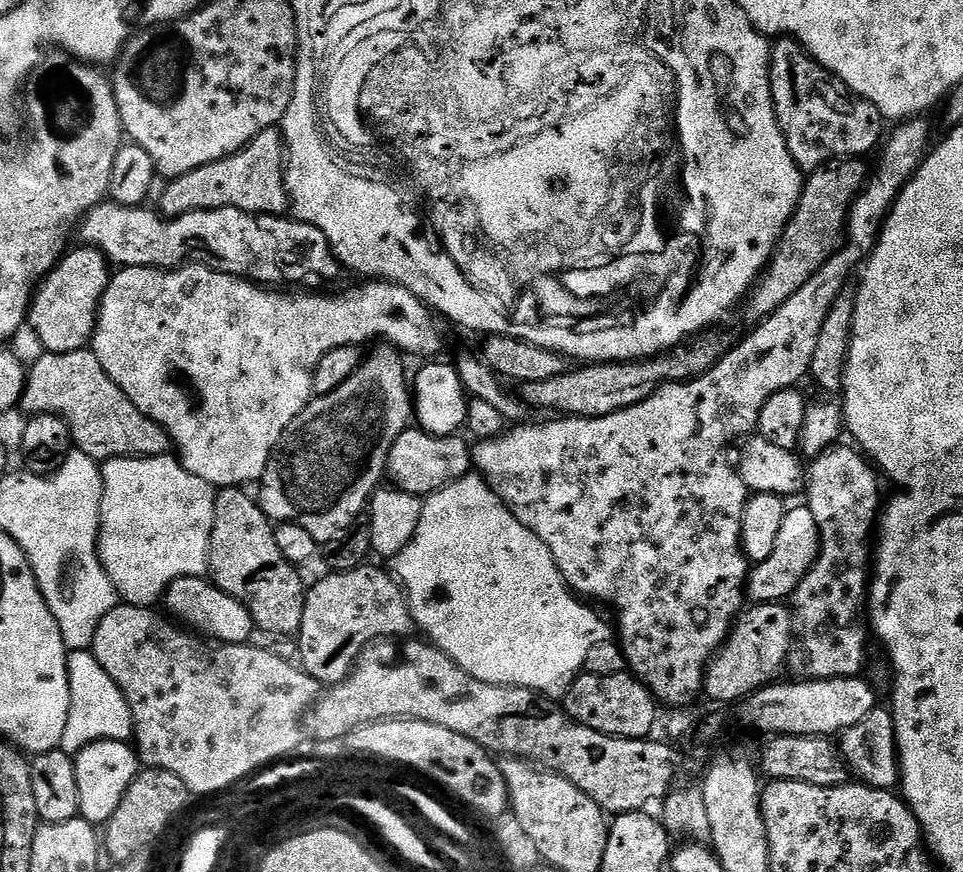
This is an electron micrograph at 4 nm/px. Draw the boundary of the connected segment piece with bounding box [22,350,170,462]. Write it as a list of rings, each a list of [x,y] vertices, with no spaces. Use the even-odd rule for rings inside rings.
[[[91,350],[78,352],[44,352],[36,360],[36,365],[29,367],[26,372],[26,383],[22,397],[22,408],[28,414],[54,414],[61,416],[72,432],[73,445],[84,452],[91,460],[103,462],[119,456],[163,456],[169,451],[168,436],[154,421],[146,418],[122,390],[102,370],[102,362]]]

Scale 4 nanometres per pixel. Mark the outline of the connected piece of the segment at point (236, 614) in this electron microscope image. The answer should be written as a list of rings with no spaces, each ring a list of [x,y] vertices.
[[[204,576],[178,578],[164,593],[162,604],[169,608],[167,611],[181,625],[209,641],[222,644],[246,644],[251,641],[254,625],[250,610],[246,610],[246,606],[242,606],[242,602],[238,602],[230,594],[218,590],[211,579]]]

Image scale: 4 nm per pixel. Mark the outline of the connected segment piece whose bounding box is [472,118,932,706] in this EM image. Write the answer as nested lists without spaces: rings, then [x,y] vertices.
[[[927,119],[905,120],[897,123],[893,127],[896,128],[893,132],[891,129],[887,133],[886,139],[878,148],[880,157],[876,160],[876,169],[873,172],[871,169],[864,188],[856,196],[856,201],[853,202],[852,209],[848,212],[846,239],[841,243],[837,252],[816,271],[814,278],[810,278],[810,282],[806,282],[806,286],[802,286],[798,290],[798,294],[794,294],[794,298],[787,300],[777,312],[770,314],[755,325],[749,331],[752,333],[745,340],[740,340],[737,344],[735,341],[729,347],[728,353],[711,370],[703,372],[692,380],[684,380],[680,384],[664,384],[650,398],[646,398],[626,410],[606,414],[602,418],[587,420],[581,416],[569,416],[567,418],[548,418],[545,424],[524,422],[519,426],[509,427],[507,431],[492,440],[481,440],[472,448],[473,469],[484,477],[490,491],[497,498],[503,500],[504,507],[511,510],[514,518],[518,518],[518,522],[522,522],[522,526],[526,526],[526,530],[538,534],[538,538],[542,538],[542,542],[546,542],[546,550],[550,550],[550,554],[569,588],[585,601],[595,602],[597,605],[609,604],[616,611],[616,620],[620,623],[618,643],[626,654],[627,671],[642,681],[661,705],[688,706],[692,704],[691,700],[699,692],[701,695],[705,691],[706,669],[709,667],[712,657],[719,649],[723,648],[724,641],[732,635],[733,627],[740,613],[746,608],[746,585],[750,565],[744,557],[744,551],[740,545],[740,535],[742,534],[744,504],[748,501],[750,493],[748,487],[742,482],[737,465],[733,461],[732,464],[728,461],[728,447],[735,440],[743,441],[756,432],[758,414],[762,414],[762,406],[766,402],[766,398],[787,388],[797,387],[801,383],[799,380],[803,376],[805,379],[809,375],[814,349],[818,346],[818,333],[822,330],[822,322],[826,322],[826,314],[830,314],[830,306],[834,306],[834,298],[838,298],[838,294],[843,288],[849,287],[848,279],[851,278],[852,271],[854,271],[854,276],[865,259],[865,250],[870,250],[875,246],[876,237],[880,235],[880,229],[884,227],[888,213],[891,212],[897,196],[900,195],[900,189],[912,179],[912,175],[915,174],[929,151],[928,139],[932,136],[932,128],[924,120]]]

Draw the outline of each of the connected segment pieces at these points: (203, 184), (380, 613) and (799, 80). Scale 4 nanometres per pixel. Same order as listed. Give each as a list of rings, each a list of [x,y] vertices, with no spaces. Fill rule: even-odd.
[[[267,128],[233,156],[210,162],[210,166],[198,166],[198,170],[190,170],[190,174],[169,179],[160,196],[159,215],[171,218],[198,210],[237,208],[251,212],[257,218],[280,216],[290,208],[288,187],[284,185],[285,167],[286,149],[281,129]]]
[[[368,567],[328,572],[307,589],[298,633],[298,664],[321,686],[342,683],[369,644],[385,638],[407,637],[407,632],[413,631],[412,612],[400,581],[391,571]]]
[[[780,38],[771,45],[768,77],[778,126],[786,138],[786,146],[790,150],[794,162],[805,173],[813,172],[814,169],[820,168],[831,160],[867,157],[867,152],[872,147],[873,151],[881,143],[886,132],[886,121],[883,114],[868,100],[855,96],[833,72],[826,70],[814,57],[809,56],[796,40]]]

